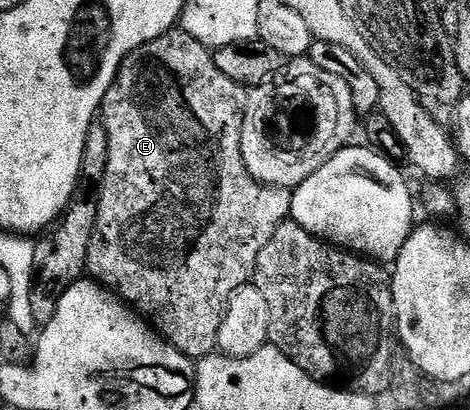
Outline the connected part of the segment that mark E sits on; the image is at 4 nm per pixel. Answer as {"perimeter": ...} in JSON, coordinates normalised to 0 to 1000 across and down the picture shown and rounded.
{"perimeter":[[[381,63],[328,93],[328,102],[311,102],[285,120],[260,151],[247,198],[213,251],[211,280],[226,307],[226,337],[234,337],[234,395],[226,395],[213,446],[213,488],[204,498],[209,541],[187,602],[185,671],[221,702],[245,707],[264,741],[287,754],[332,810],[411,883],[423,883],[462,856],[464,805],[489,727],[515,695],[538,680],[549,620],[557,620],[566,590],[583,580],[591,551],[621,524],[621,468],[615,461],[553,449],[523,415],[523,395],[515,385],[515,298],[526,256],[528,224],[506,200],[481,190],[472,171],[464,171],[453,120],[396,83]]]}

